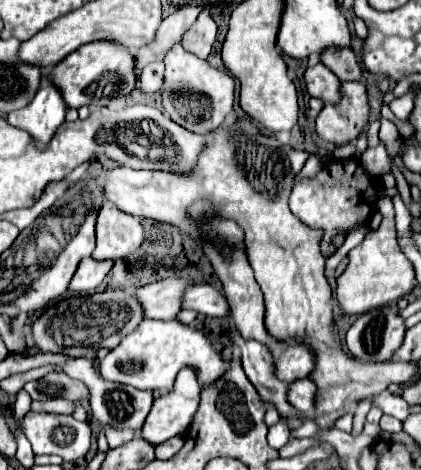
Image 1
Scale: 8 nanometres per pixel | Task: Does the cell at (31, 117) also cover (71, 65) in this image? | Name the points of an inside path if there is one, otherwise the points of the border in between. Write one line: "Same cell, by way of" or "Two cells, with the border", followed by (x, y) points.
Two cells, with the border (55, 65), (49, 77), (59, 85), (67, 108)

